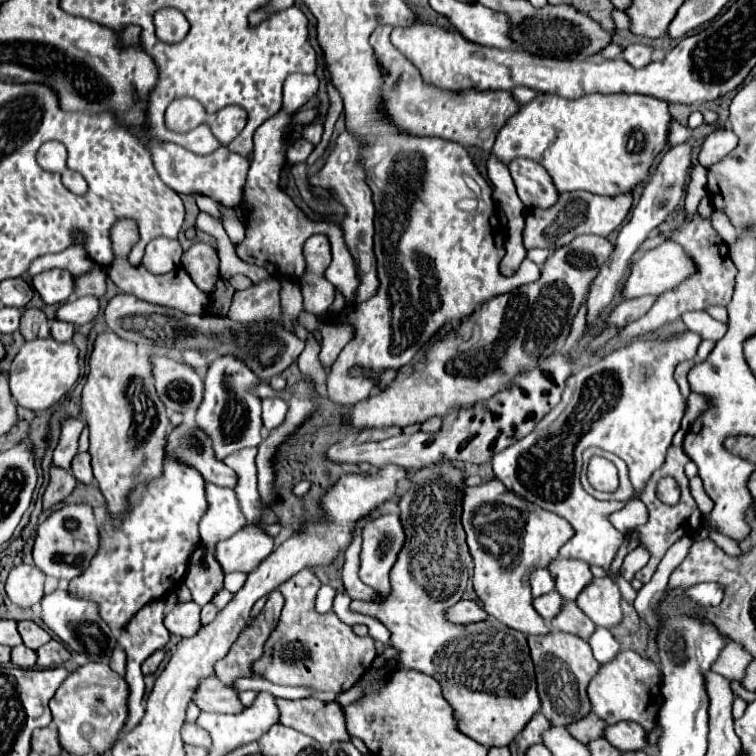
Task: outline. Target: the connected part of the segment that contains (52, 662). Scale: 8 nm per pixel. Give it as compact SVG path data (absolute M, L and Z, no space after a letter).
M51 639L47 645L37 649L37 655L39 655L39 659L37 659L39 667L59 667L71 659L69 649L57 639Z

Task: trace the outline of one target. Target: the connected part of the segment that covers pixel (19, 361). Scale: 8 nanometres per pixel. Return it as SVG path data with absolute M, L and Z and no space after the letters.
M53 337L49 339L33 339L27 341L21 351L15 355L9 369L9 387L11 395L19 407L31 409L35 413L49 409L55 405L79 379L79 363L77 363L77 347L69 343L57 343Z

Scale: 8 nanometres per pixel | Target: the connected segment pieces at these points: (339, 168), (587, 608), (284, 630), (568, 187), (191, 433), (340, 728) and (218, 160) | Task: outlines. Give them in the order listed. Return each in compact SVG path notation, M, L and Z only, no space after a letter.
M345 131L345 133L339 135L339 139L335 143L335 149L327 157L323 169L319 173L308 176L307 179L309 179L311 185L317 185L317 187L333 191L337 201L347 209L347 215L345 215L345 219L341 223L341 229L343 229L343 237L345 237L347 249L353 255L355 269L357 269L357 279L359 279L355 301L363 303L363 301L373 297L373 293L379 287L379 279L377 279L375 255L373 255L373 217L375 217L375 209L373 209L371 191L365 185L365 171L357 165L357 155L359 155L359 143L355 141L353 135L349 135Z
M611 577L593 579L575 599L579 609L583 609L583 613L597 627L605 627L605 629L611 629L621 623L623 613L619 601L621 601L621 593L617 585L611 581Z
M301 569L301 573L295 573L279 587L285 597L285 607L253 671L277 685L311 685L317 691L341 693L351 689L371 669L377 651L371 637L357 637L333 611L327 615L315 611L319 587L319 579L309 569Z
M539 95L497 133L493 153L503 163L515 157L541 163L561 193L589 191L615 197L635 191L647 179L655 157L667 145L671 121L667 103L645 95L587 95L573 101Z
M169 425L167 431L167 457L177 457L177 461L185 461L185 465L193 465L205 479L205 483L213 483L219 487L235 487L237 473L227 467L213 453L213 443L197 429L197 425Z
M275 699L275 703L281 725L297 729L299 733L305 733L319 743L349 741L345 719L337 701Z
M153 141L151 157L161 181L179 195L207 195L225 207L235 207L243 201L243 185L249 171L249 159L231 153L225 147L209 155L195 155L179 145Z

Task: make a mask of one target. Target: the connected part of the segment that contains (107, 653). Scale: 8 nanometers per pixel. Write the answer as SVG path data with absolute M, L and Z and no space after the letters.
M57 587L55 591L45 593L45 597L41 599L41 619L75 653L85 655L89 661L101 661L101 663L109 661L117 641L109 625L101 619L95 601L73 597L65 587Z

